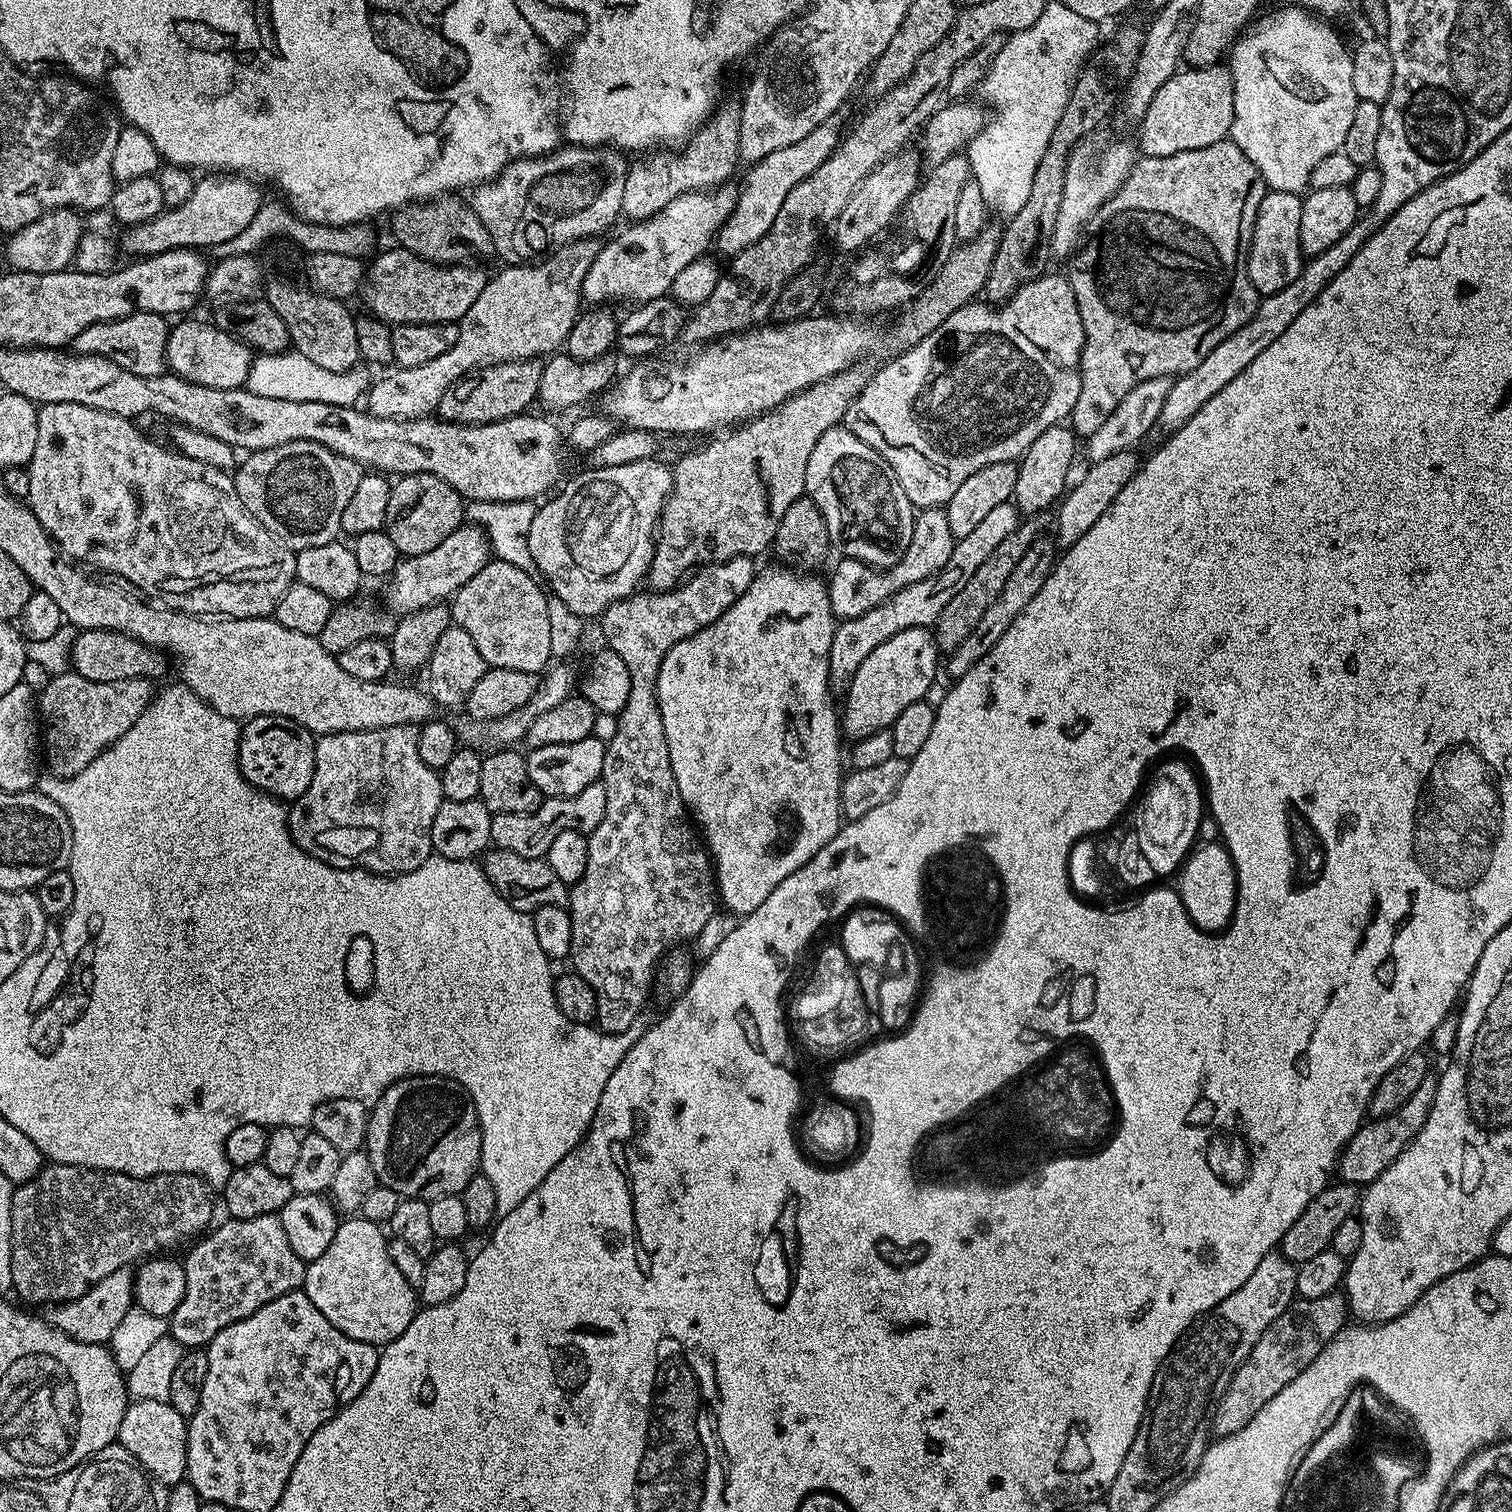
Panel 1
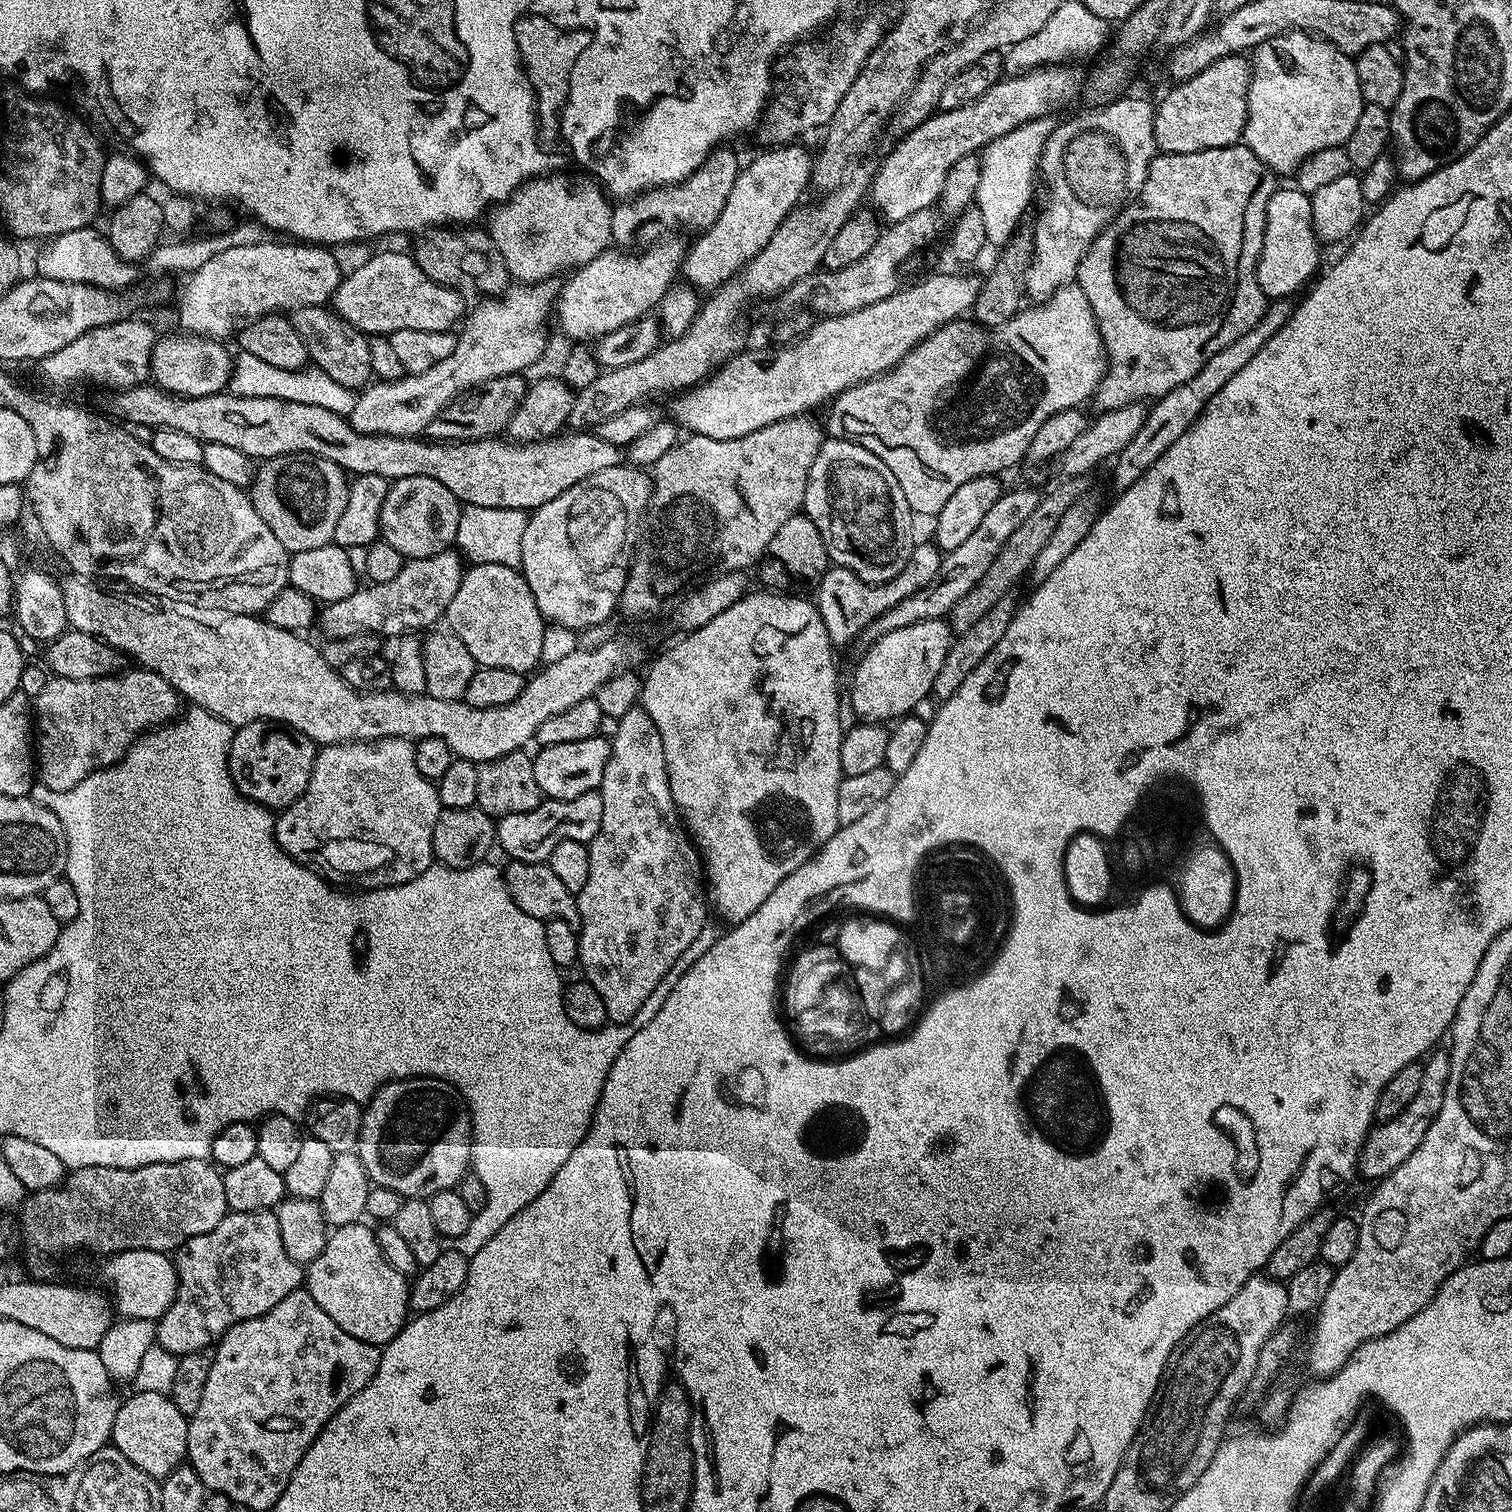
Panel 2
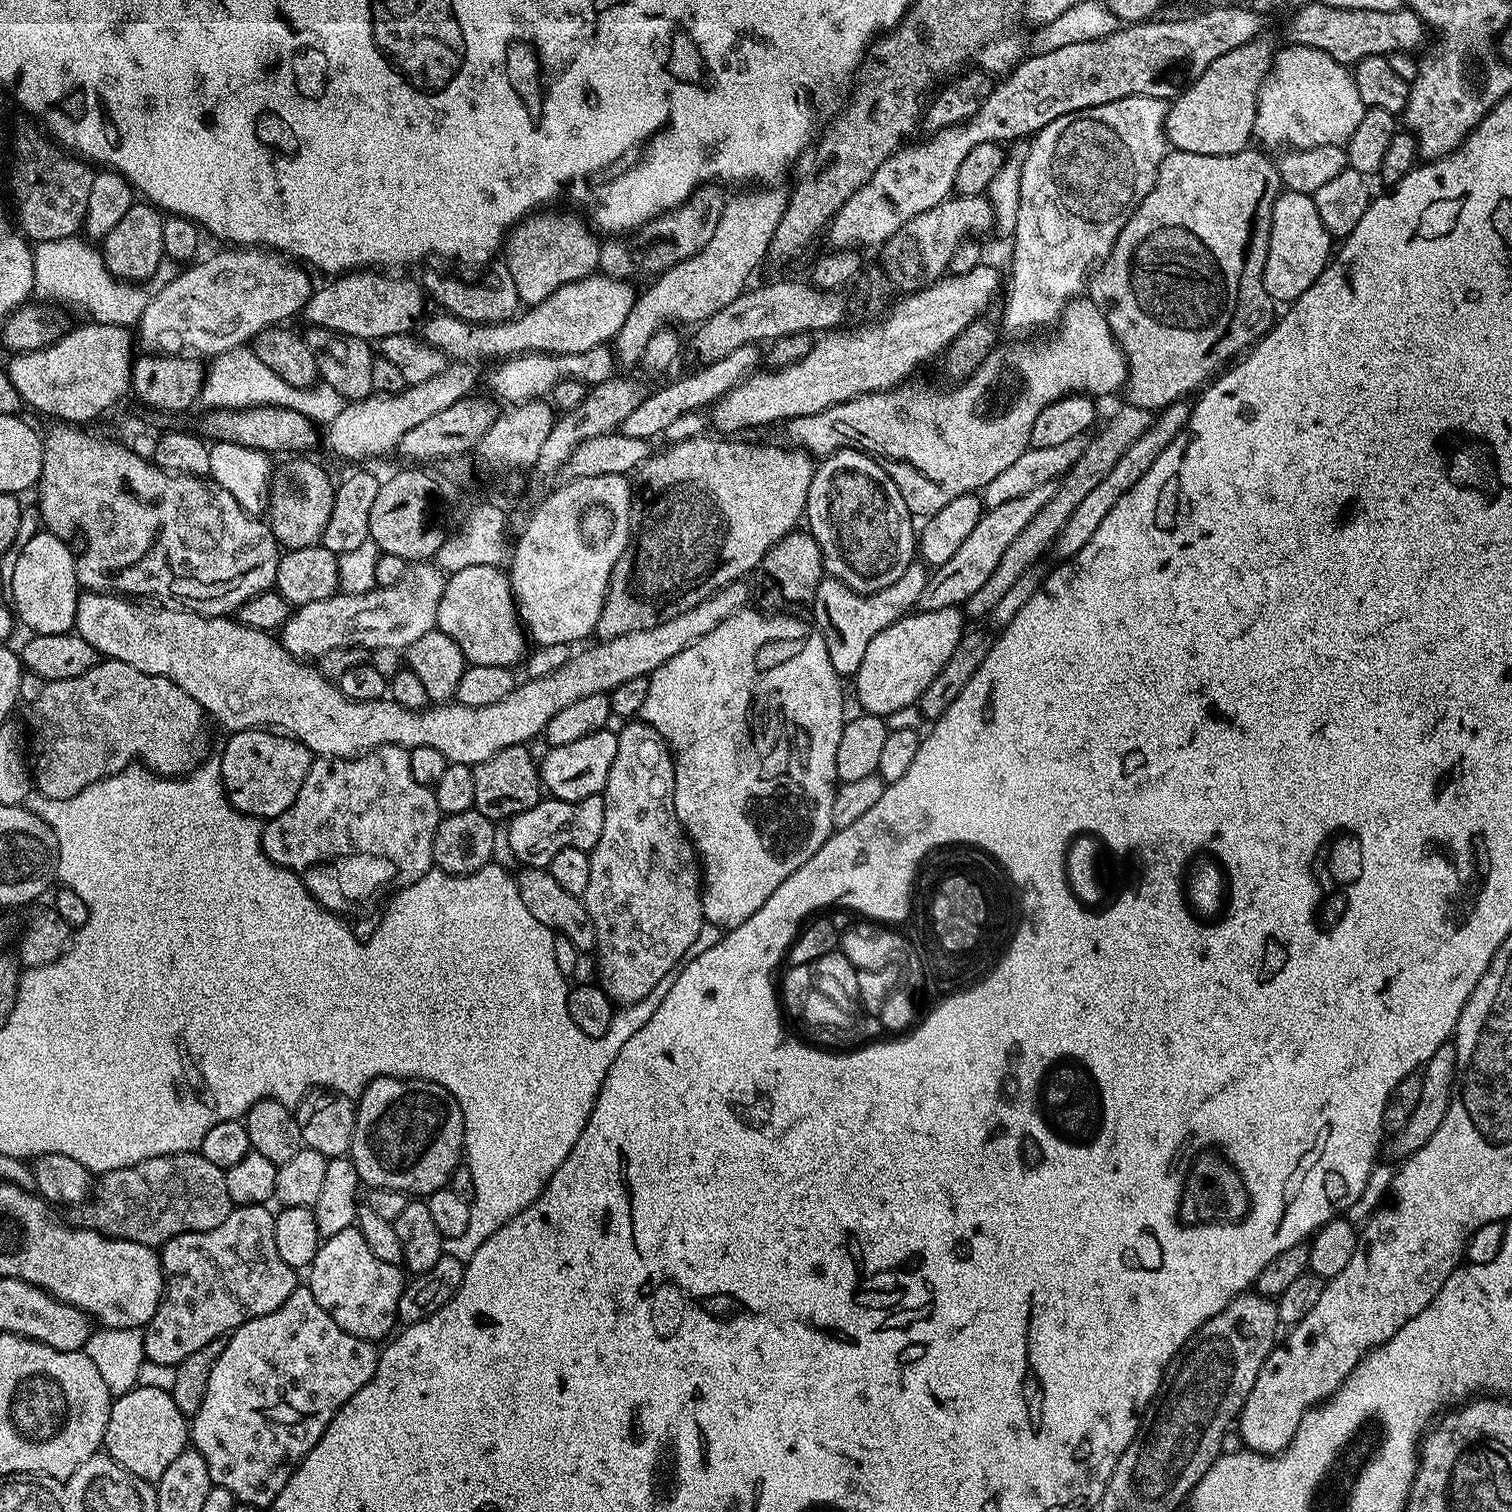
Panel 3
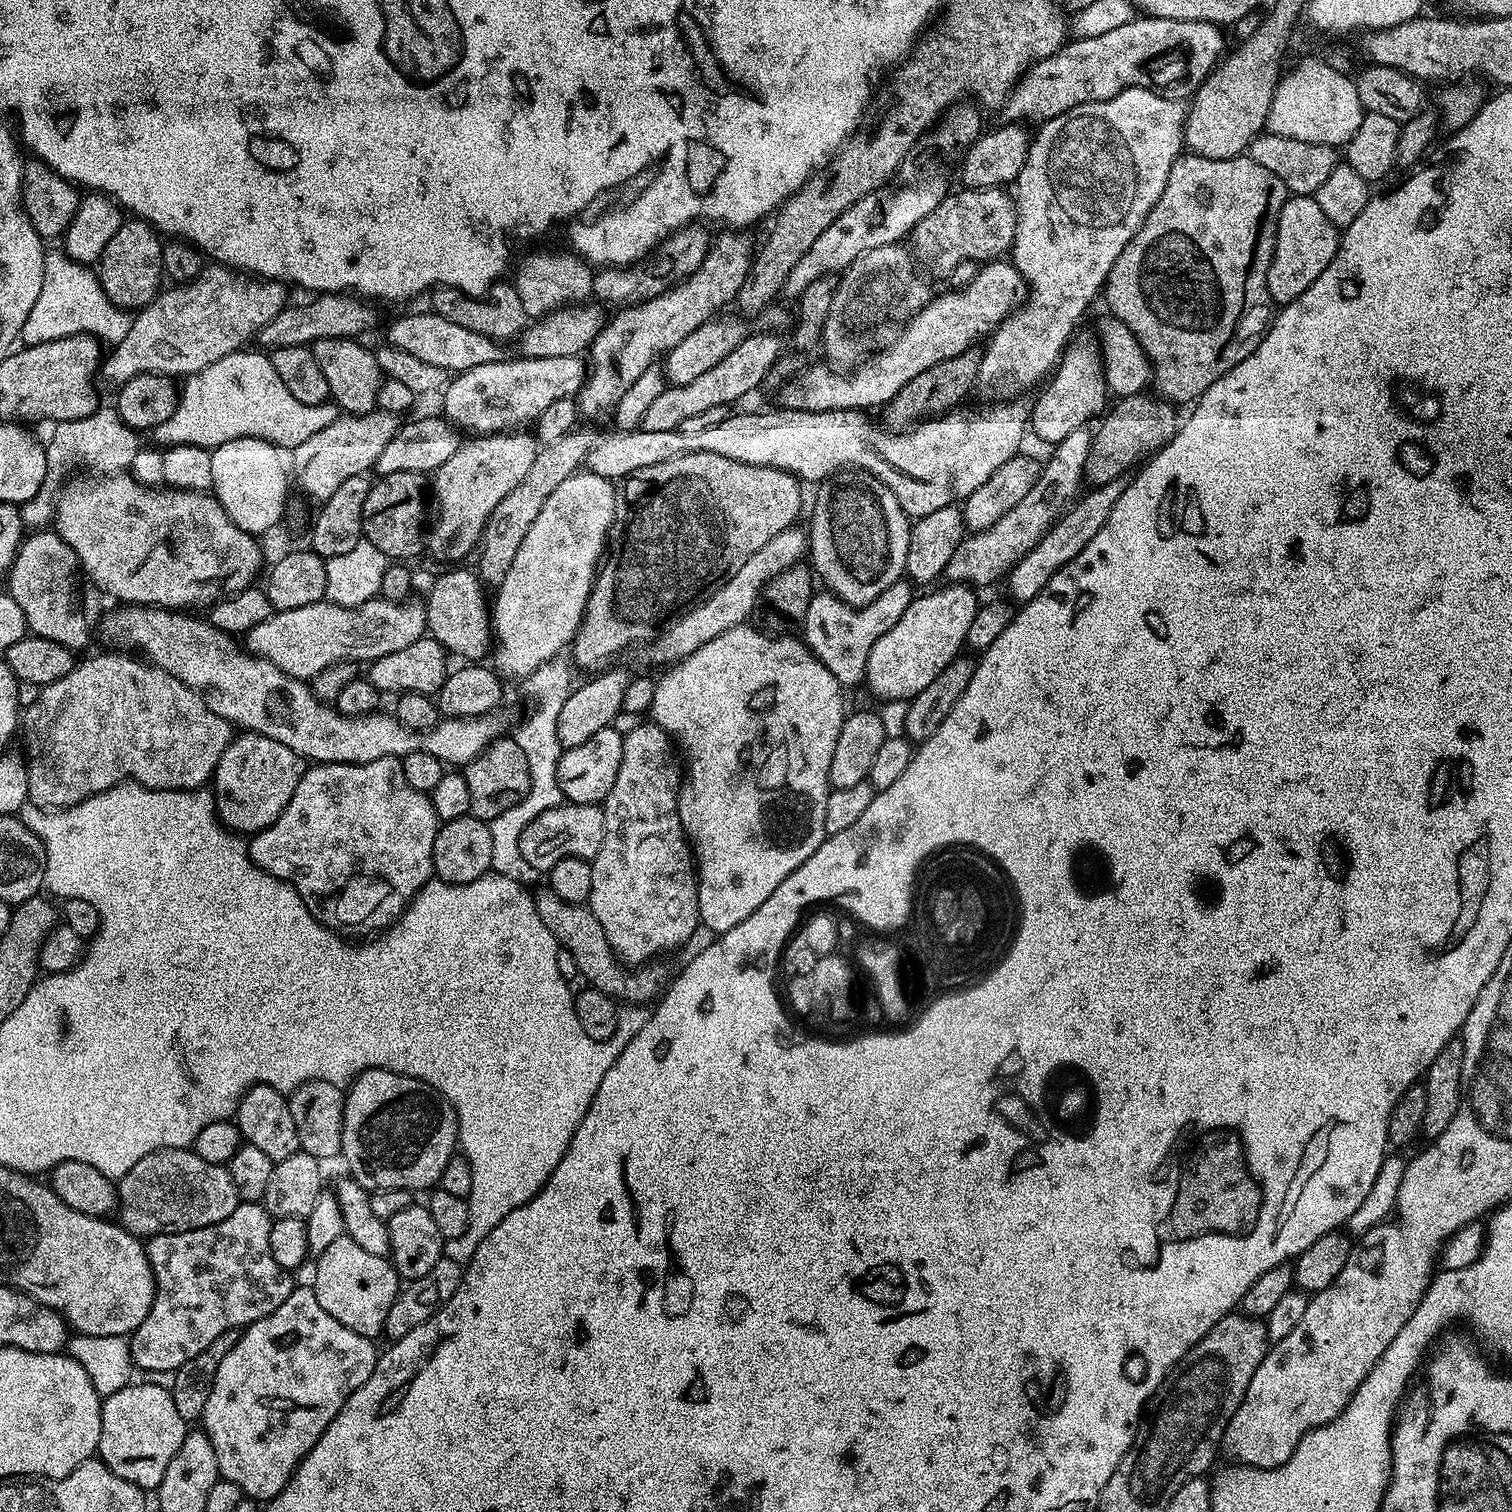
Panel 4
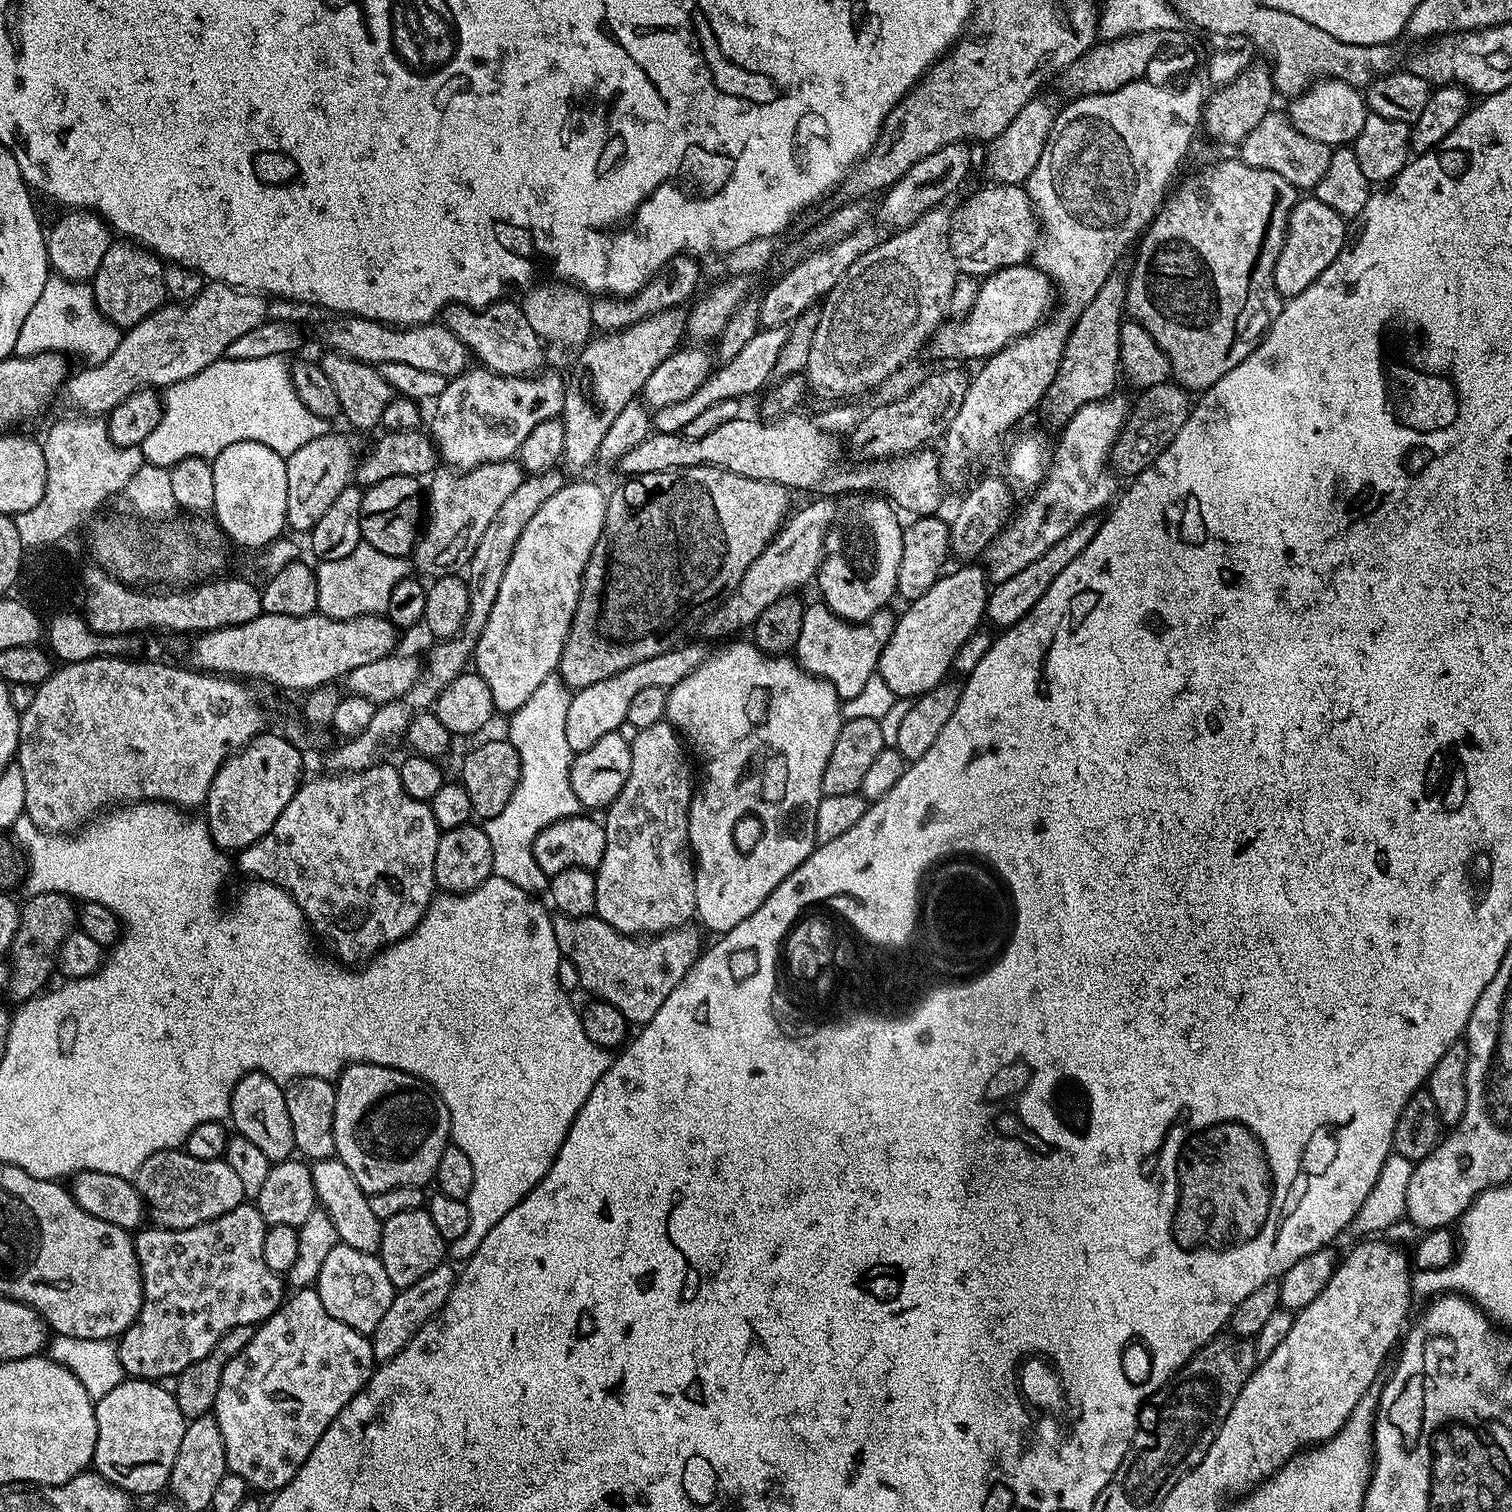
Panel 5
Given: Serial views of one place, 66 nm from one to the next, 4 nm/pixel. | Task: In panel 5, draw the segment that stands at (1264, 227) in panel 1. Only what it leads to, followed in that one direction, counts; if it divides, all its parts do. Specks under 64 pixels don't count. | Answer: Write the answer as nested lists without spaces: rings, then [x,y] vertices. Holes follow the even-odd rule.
[[[1308,194],[1297,199],[1296,205],[1290,210],[1282,254],[1278,254],[1278,262],[1274,266],[1274,286],[1280,297],[1287,298],[1302,294],[1302,290],[1306,290],[1306,286],[1310,286],[1310,282],[1314,282],[1318,278],[1318,274],[1322,274],[1322,270],[1326,270],[1326,266],[1330,266],[1330,262],[1334,262],[1334,258],[1338,258],[1340,251],[1346,246],[1344,224],[1346,224],[1345,217],[1330,210],[1330,206],[1326,206],[1326,202],[1317,200],[1315,195]]]

